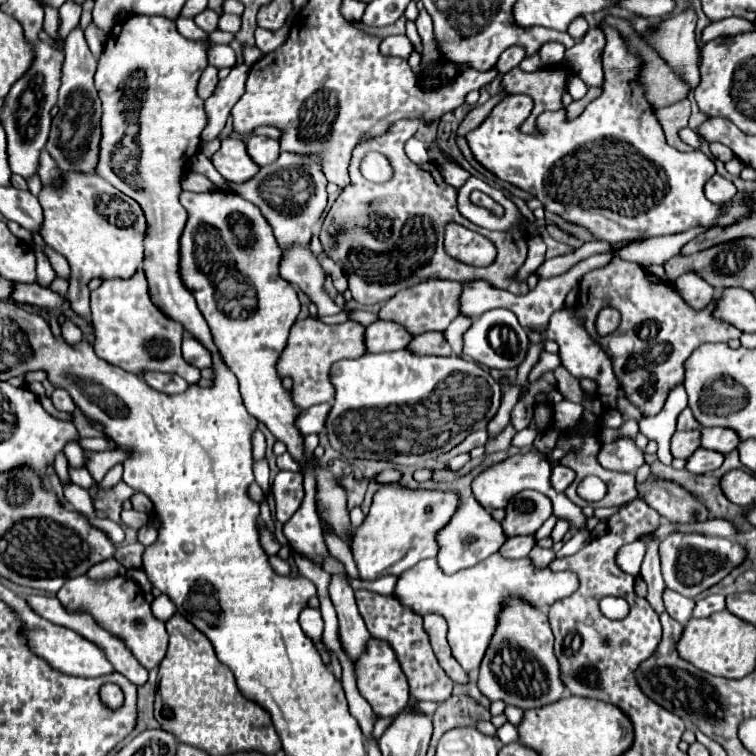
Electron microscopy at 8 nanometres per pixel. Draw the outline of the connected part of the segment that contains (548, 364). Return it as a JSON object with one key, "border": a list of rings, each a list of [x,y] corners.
{"border":[[[543,350],[543,352],[541,352],[541,356],[539,356],[539,360],[535,362],[535,366],[531,368],[531,372],[529,372],[529,376],[527,376],[529,384],[537,382],[543,374],[553,372],[553,370],[555,370],[555,368],[559,368],[559,366],[561,366],[559,356],[557,356],[557,354],[551,354],[551,352],[547,352],[547,350]]]}

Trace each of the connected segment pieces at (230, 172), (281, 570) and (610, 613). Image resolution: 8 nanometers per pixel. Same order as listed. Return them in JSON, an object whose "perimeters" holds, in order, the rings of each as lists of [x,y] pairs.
{"perimeters":[[[[225,138],[221,142],[221,148],[211,156],[211,162],[225,180],[237,184],[249,180],[259,170],[259,166],[249,160],[245,152],[245,142],[239,138]]],[[[273,554],[273,556],[269,558],[269,562],[271,562],[271,566],[273,566],[273,570],[275,570],[277,574],[289,576],[289,572],[291,572],[291,566],[289,566],[289,562],[287,562],[287,560],[283,560],[279,554]]],[[[607,596],[601,600],[601,612],[607,616],[607,618],[625,618],[627,612],[629,612],[629,604],[623,600],[623,598],[613,598],[613,596]]]]}

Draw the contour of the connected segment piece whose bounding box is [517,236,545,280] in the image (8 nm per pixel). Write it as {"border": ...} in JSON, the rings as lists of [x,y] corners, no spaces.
{"border":[[[531,236],[527,246],[529,246],[529,254],[517,276],[519,280],[527,280],[527,276],[533,274],[533,268],[537,268],[537,264],[541,264],[541,260],[545,260],[545,242],[541,240],[541,236]]]}

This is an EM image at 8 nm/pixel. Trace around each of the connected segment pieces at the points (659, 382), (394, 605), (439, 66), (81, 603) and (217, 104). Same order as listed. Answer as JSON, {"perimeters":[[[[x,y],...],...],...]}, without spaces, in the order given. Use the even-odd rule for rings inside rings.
{"perimeters":[[[[619,258],[581,278],[575,306],[575,314],[581,318],[587,334],[595,338],[611,358],[621,394],[635,404],[643,416],[655,416],[661,412],[669,392],[683,382],[683,362],[695,348],[705,342],[729,342],[731,338],[741,336],[737,328],[713,320],[711,310],[713,302],[705,310],[695,312],[683,302],[671,284],[651,286],[639,264]],[[605,306],[613,306],[621,312],[621,324],[613,334],[601,338],[595,332],[595,318]]],[[[355,590],[355,600],[371,636],[389,642],[389,646],[395,650],[401,670],[409,682],[409,696],[413,700],[431,702],[447,700],[453,690],[453,680],[449,680],[447,672],[437,664],[437,658],[429,644],[429,636],[423,628],[423,618],[409,610],[407,606],[403,606],[395,596],[383,596],[371,590]]],[[[425,10],[419,12],[415,24],[417,24],[419,36],[421,36],[421,44],[423,44],[419,72],[415,74],[419,88],[431,88],[431,90],[435,90],[435,88],[447,86],[461,72],[469,70],[467,64],[457,64],[457,62],[451,62],[451,60],[443,60],[443,52],[441,52],[435,36],[433,36],[431,16]]],[[[87,574],[77,576],[69,580],[59,592],[59,602],[69,612],[85,612],[95,618],[95,622],[111,632],[113,636],[121,638],[123,644],[133,652],[133,656],[139,660],[139,664],[147,670],[157,668],[167,652],[167,632],[165,622],[155,618],[151,614],[149,602],[143,598],[143,590],[137,586],[137,582],[129,576],[115,576],[109,580],[91,580]]],[[[235,66],[225,80],[219,80],[213,96],[209,96],[205,100],[205,112],[209,116],[209,124],[201,134],[201,138],[205,142],[215,140],[219,136],[219,132],[223,130],[231,108],[245,92],[245,78],[247,78],[247,68]]]]}

